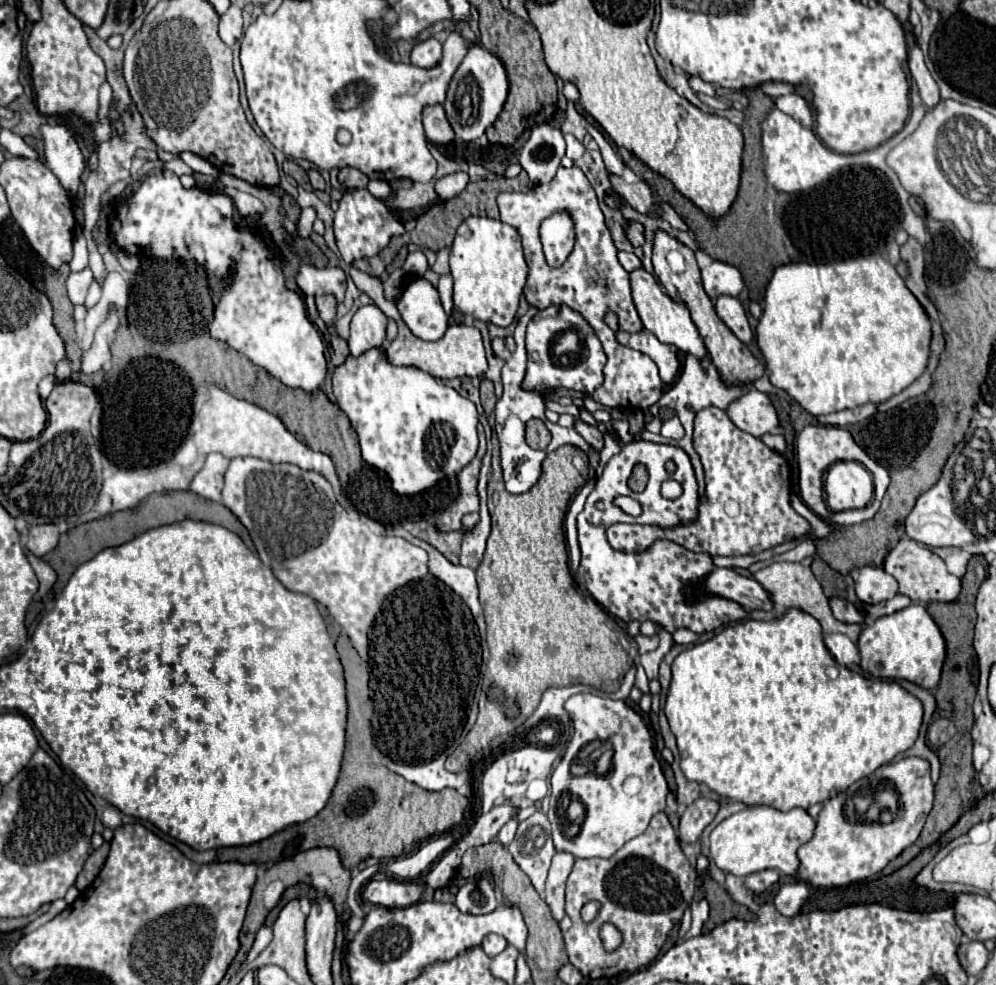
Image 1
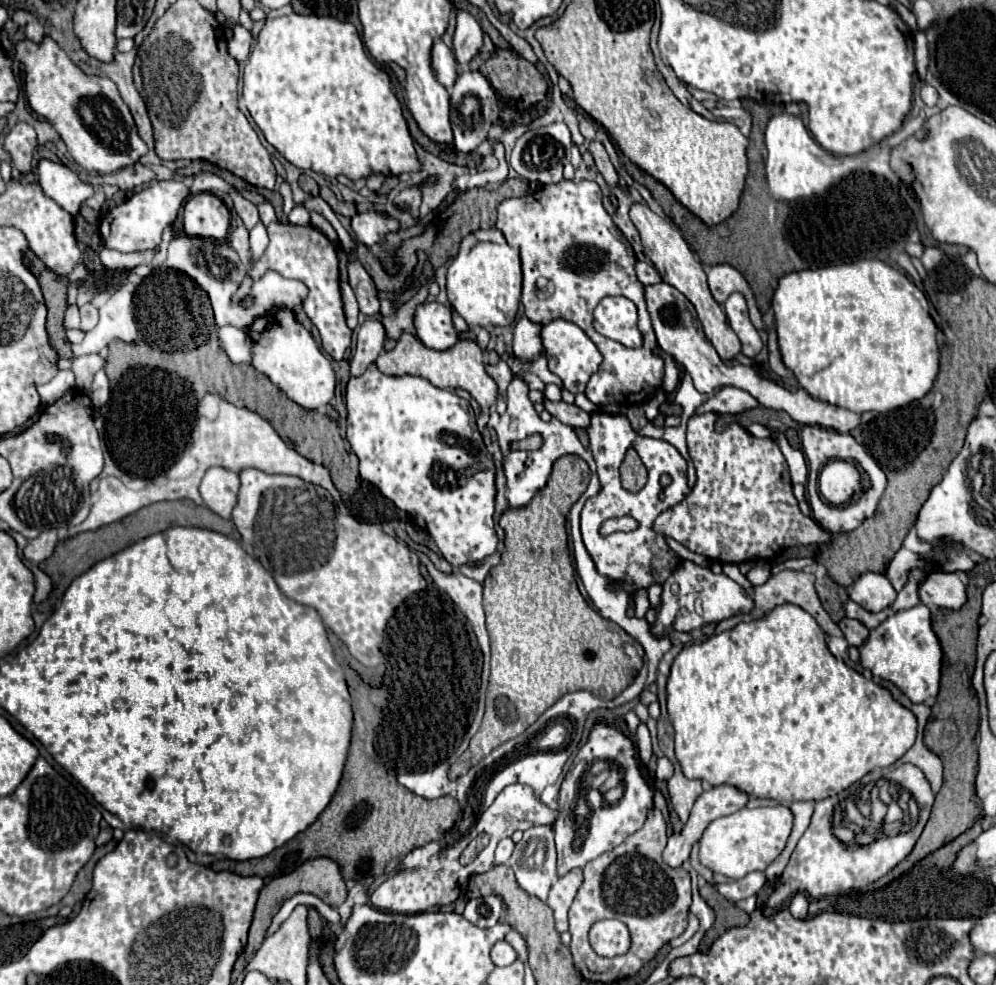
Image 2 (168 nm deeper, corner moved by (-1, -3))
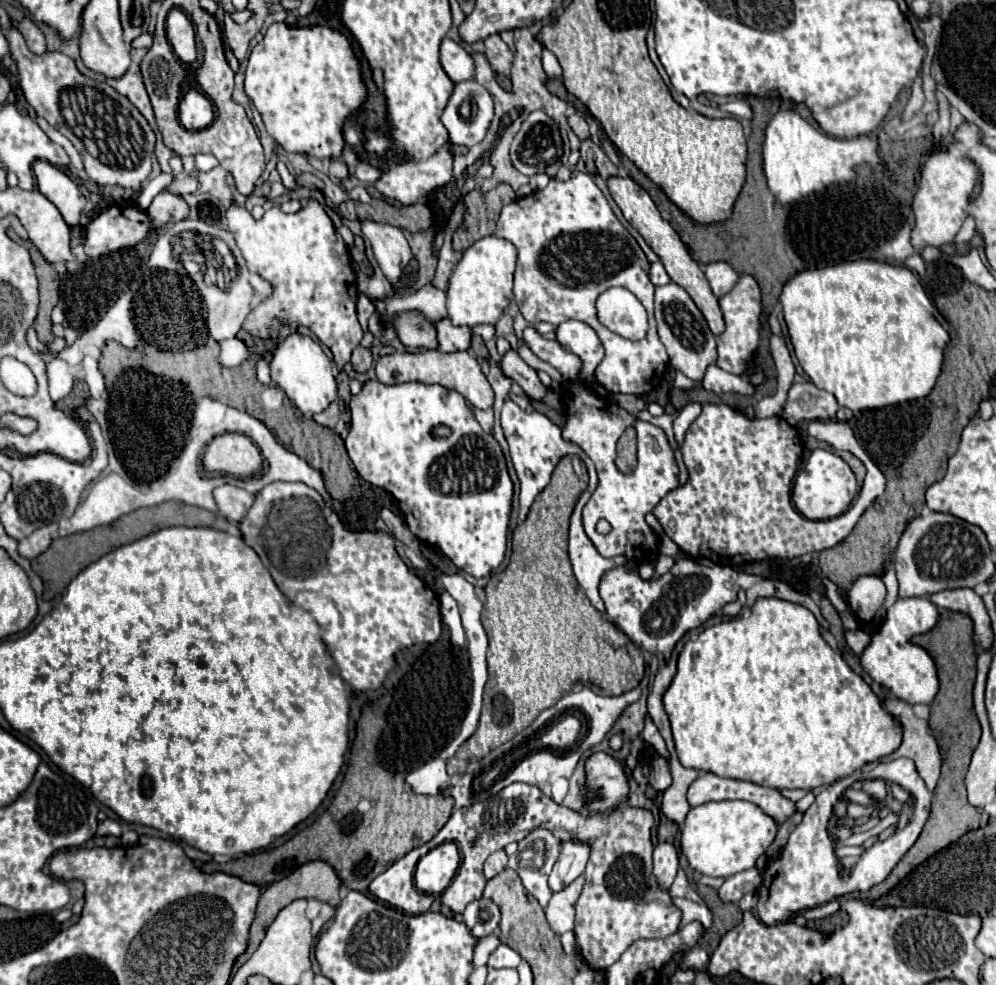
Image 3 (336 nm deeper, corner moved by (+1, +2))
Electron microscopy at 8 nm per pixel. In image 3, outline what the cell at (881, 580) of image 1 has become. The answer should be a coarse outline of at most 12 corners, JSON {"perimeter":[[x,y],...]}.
{"perimeter":[[860,576],[848,590],[848,606],[872,622],[886,586],[878,576]]}

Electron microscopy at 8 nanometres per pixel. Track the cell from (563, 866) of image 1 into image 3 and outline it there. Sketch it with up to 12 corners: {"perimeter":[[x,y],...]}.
{"perimeter":[[580,876],[552,894],[546,918],[556,934],[574,930],[574,904]]}

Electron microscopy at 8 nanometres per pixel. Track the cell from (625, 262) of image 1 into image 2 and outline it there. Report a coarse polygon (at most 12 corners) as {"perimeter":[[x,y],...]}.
{"perimeter":[[638,261],[636,275],[644,285],[660,283],[652,265]]}

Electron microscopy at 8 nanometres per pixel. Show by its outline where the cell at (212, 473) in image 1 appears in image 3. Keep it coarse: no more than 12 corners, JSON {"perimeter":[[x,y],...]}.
{"perimeter":[[226,484],[214,490],[224,518],[242,522],[254,496]]}

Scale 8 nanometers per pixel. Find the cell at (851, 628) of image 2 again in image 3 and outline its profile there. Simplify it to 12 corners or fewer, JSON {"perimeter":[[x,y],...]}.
{"perimeter":[[846,632],[846,642],[854,654],[862,654],[870,644],[870,634]]}

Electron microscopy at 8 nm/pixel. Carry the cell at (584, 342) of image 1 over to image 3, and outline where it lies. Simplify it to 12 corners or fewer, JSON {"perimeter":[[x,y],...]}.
{"perimeter":[[580,320],[558,326],[558,342],[582,358],[580,378],[590,384],[604,358],[598,334]]}

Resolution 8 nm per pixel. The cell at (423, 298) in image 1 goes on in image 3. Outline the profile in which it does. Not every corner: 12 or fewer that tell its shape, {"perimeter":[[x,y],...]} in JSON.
{"perimeter":[[436,322],[442,352],[470,350],[472,330]]}

